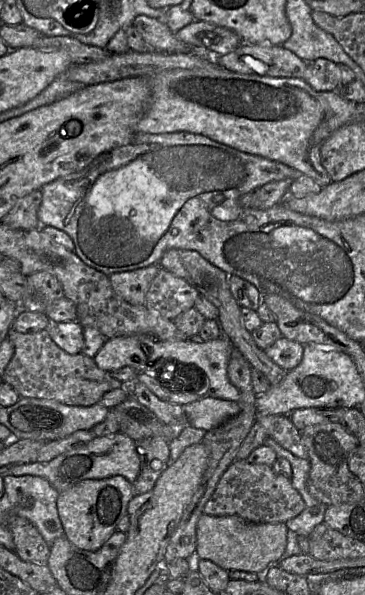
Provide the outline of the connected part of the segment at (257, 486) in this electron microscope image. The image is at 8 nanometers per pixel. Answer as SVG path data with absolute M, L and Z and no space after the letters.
M234 460L221 476L203 513L212 516L238 516L252 523L286 523L298 516L305 508L301 494L292 486L290 479L273 471L272 466L250 464L246 460Z

